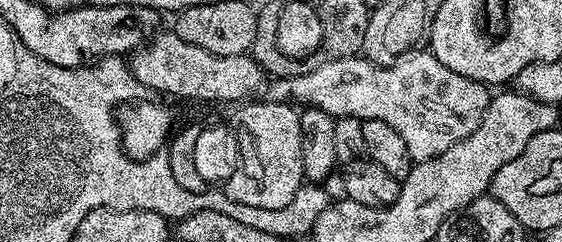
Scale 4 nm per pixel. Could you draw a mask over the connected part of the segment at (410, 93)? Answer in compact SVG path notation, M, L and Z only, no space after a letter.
M431 50L415 51L394 61L394 65L385 67L373 63L367 57L326 61L310 73L273 78L266 87L267 98L274 103L317 107L322 109L322 113L330 113L336 119L386 121L386 125L390 125L402 136L402 141L406 141L406 149L410 149L413 164L418 164L430 157L438 157L438 153L446 153L450 145L470 137L470 133L478 129L490 102L490 91L485 84L470 77L462 77L462 73L454 73L454 69L446 69L446 65L442 65L442 61L438 61Z

